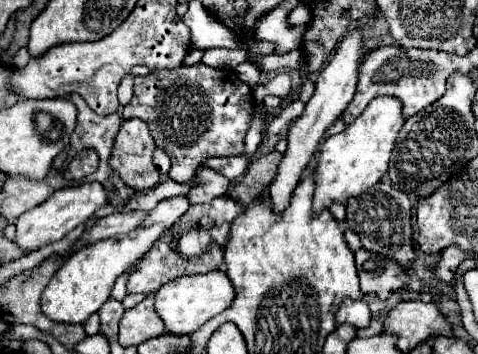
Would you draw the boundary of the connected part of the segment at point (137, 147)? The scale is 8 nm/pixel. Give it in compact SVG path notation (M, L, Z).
M129 119L121 125L115 137L113 157L109 165L121 177L125 177L133 189L153 189L159 183L159 171L151 161L153 151L155 143L145 121Z

